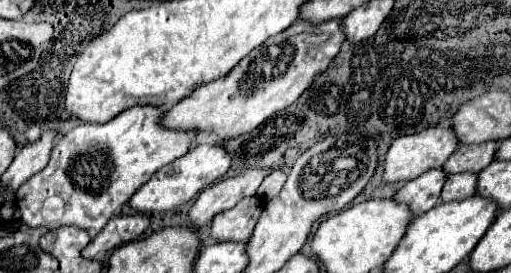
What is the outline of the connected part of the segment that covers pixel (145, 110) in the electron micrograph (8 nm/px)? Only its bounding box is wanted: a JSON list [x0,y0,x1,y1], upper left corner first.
[16,105,198,231]

